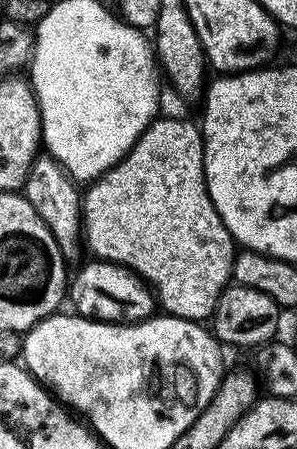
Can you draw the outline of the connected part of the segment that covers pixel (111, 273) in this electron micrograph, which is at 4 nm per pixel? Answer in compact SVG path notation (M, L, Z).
M90 260L90 265L85 265L77 274L72 274L67 285L67 297L73 300L72 312L79 317L88 317L98 321L110 323L132 323L134 321L144 321L155 313L155 297L149 287L136 274L121 265L112 265L109 261Z

